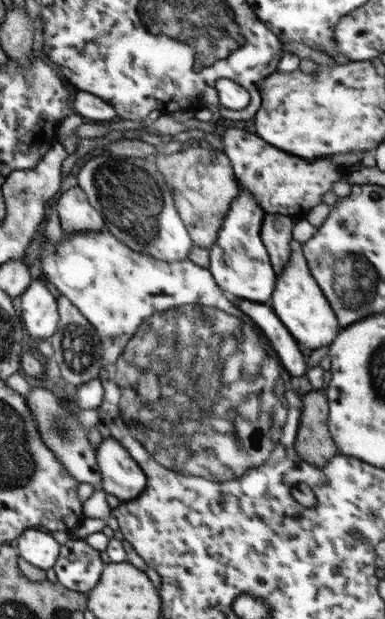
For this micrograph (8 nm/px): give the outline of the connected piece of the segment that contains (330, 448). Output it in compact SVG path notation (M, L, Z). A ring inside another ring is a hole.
M326 387L313 389L301 398L304 405L296 433L296 452L312 466L324 467L339 452L328 430Z

